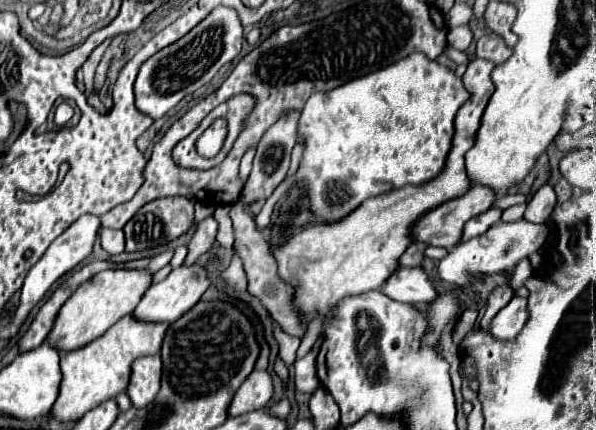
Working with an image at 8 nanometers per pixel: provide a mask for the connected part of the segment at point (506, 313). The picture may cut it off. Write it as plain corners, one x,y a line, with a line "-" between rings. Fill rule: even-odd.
513,297
491,321
491,335
499,341
513,341
527,323
527,299

